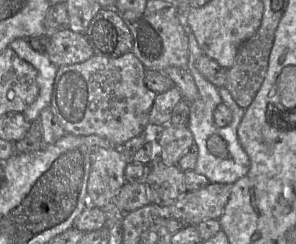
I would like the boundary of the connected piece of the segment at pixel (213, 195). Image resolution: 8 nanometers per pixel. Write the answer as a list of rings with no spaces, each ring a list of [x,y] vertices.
[[[209,183],[202,189],[187,191],[171,205],[159,207],[159,212],[164,218],[173,218],[191,226],[219,219],[229,199],[230,188],[230,184]]]

